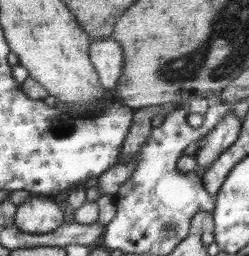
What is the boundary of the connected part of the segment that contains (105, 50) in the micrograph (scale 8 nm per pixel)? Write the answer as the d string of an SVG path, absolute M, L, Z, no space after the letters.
M96 39L92 41L91 59L103 86L109 90L116 89L120 82L118 79L123 77L120 45L114 39Z

